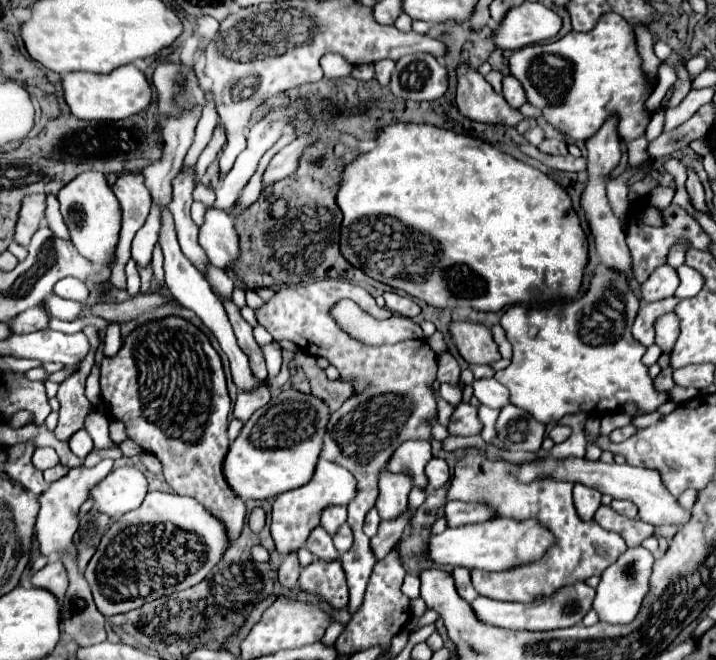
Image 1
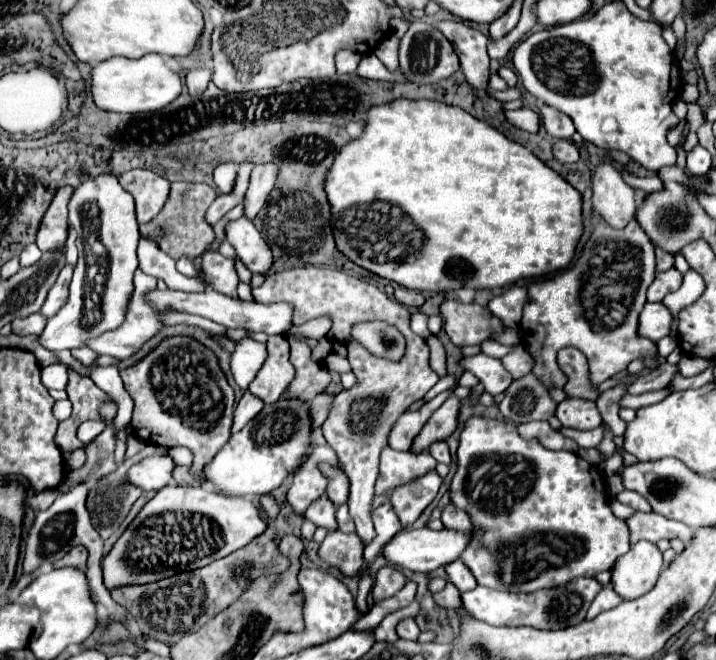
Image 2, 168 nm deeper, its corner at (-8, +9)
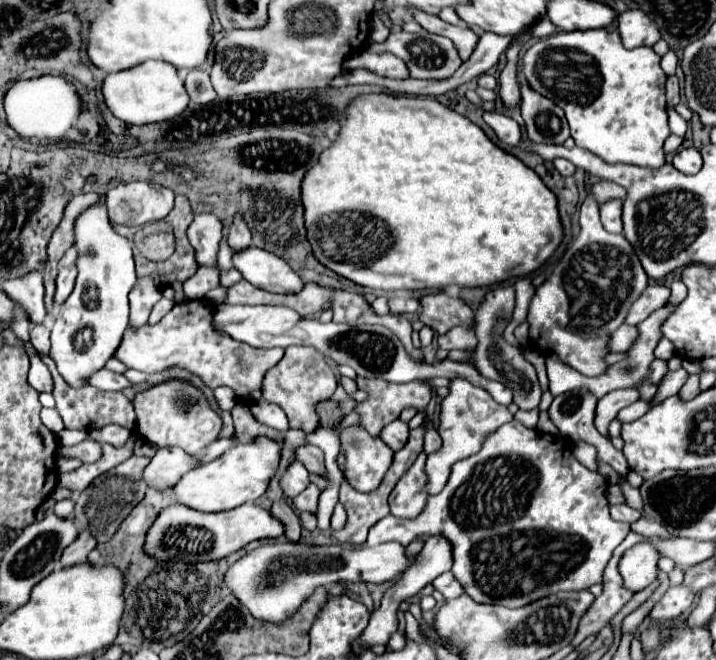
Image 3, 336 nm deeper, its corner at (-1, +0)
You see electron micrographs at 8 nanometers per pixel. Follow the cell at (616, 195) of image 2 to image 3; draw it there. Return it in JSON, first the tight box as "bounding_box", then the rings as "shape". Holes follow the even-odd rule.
{"bounding_box":[601,199,623,233],"shape":[[[621,199],[603,203],[601,207],[601,223],[609,233],[621,233],[623,223],[621,223]]]}

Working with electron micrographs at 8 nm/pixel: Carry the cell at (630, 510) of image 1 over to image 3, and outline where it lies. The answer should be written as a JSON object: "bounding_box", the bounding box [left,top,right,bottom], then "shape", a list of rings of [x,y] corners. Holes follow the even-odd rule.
{"bounding_box":[611,503,641,523],"shape":[[[623,503],[623,505],[613,505],[613,507],[611,507],[611,517],[613,517],[615,521],[633,523],[633,521],[637,521],[637,519],[641,517],[641,513],[635,511],[635,509],[631,509],[627,503]]]}

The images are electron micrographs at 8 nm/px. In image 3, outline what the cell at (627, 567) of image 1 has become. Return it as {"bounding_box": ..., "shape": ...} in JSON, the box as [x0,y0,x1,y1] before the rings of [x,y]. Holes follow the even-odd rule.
{"bounding_box":[619,541,659,593],"shape":[[[647,541],[631,547],[621,557],[619,563],[619,571],[625,581],[625,587],[631,589],[633,593],[649,587],[657,575],[657,561],[659,561],[659,553]]]}

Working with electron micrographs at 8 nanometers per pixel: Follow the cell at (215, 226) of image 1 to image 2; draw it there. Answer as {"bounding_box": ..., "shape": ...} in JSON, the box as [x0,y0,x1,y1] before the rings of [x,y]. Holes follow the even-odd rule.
{"bounding_box":[226,216,272,274],"shape":[[[242,216],[226,224],[226,240],[234,246],[238,258],[252,274],[264,274],[272,266],[272,252],[254,224]]]}

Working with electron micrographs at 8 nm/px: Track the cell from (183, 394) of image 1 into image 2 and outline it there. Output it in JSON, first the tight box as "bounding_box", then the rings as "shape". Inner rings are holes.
{"bounding_box":[120,336,234,484],"shape":[[[170,336],[140,362],[124,368],[120,376],[134,400],[134,434],[148,444],[188,448],[194,454],[190,474],[198,484],[204,484],[204,468],[230,438],[234,412],[234,390],[218,364],[218,356],[190,336]]]}

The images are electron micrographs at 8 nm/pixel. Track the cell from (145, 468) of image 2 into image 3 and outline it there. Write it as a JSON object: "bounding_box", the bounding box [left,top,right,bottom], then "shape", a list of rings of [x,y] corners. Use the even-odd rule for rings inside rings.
{"bounding_box":[143,447,199,489],"shape":[[[179,447],[157,449],[151,463],[145,467],[143,477],[153,489],[173,487],[179,481],[179,477],[183,477],[189,469],[195,469],[197,465],[199,457],[189,455]]]}

